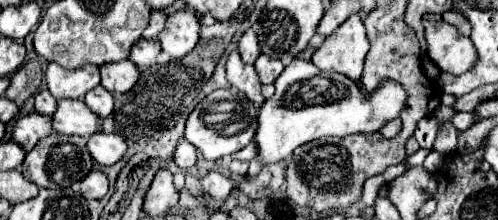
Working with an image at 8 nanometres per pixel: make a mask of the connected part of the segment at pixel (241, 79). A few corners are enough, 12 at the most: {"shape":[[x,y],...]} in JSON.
{"shape":[[234,49],[226,63],[232,87],[260,107],[264,97],[252,65],[242,63]]}

